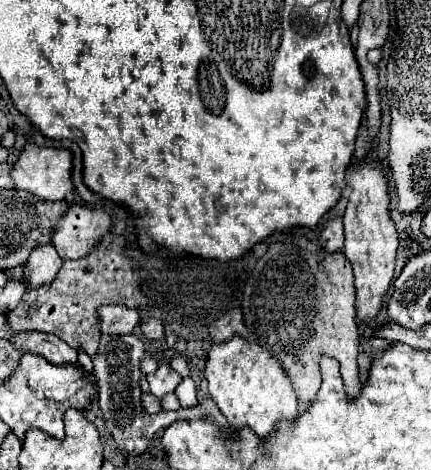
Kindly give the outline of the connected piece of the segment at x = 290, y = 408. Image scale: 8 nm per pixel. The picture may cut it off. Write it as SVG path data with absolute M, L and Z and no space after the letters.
M234 335L230 341L214 343L210 347L204 375L208 379L210 397L224 413L232 429L248 425L254 433L264 437L274 431L278 419L298 415L298 397L284 365L272 353L256 343L246 341L240 335Z

